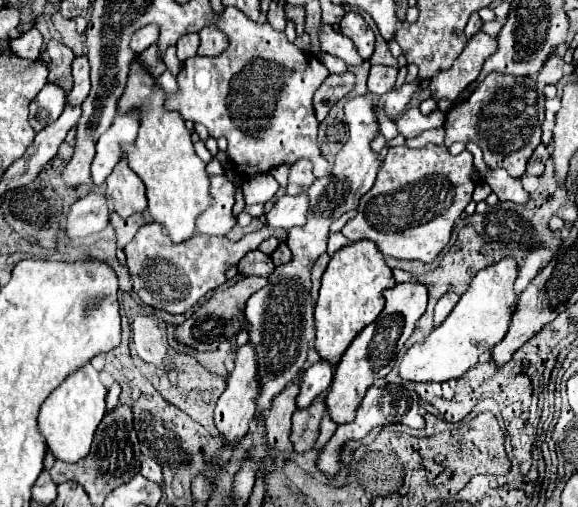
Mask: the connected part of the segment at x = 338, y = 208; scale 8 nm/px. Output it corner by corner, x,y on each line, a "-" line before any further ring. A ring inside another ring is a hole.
417,82
403,84
399,90
391,90
383,96
367,94
361,98
353,98
345,102
345,118
349,120
349,142
343,146
343,150
337,154
333,172
325,178
319,178
309,188
309,210
307,210
307,222
305,226
289,230
287,246
291,250
291,262
277,266
273,274
267,278
267,286
251,294
245,308
245,318
249,322
249,344
253,344
257,354
257,374
259,374
259,394
255,398
257,406
257,420
265,416
265,412
271,408
273,398
283,392
289,384
299,380
299,372
305,370
309,350
313,344
313,302
311,302
311,268
315,260
327,250
327,236
329,226
333,220
337,220
341,214
353,210
359,204
359,198
373,186
377,172
379,172
379,158
371,150
369,142
379,132
377,116
373,112
373,104
385,108
387,116
397,116
405,110
407,102
411,100
413,92
417,90

